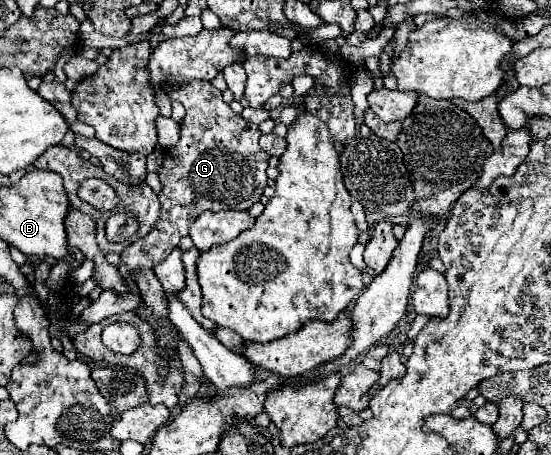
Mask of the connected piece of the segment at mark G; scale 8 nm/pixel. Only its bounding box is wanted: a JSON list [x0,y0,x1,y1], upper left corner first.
[79,80,271,324]

